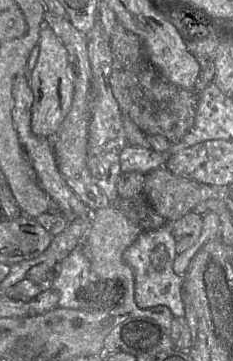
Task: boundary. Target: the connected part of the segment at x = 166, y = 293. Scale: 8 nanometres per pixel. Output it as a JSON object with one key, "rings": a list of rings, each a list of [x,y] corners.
{"rings":[[[167,227],[143,231],[135,242],[124,251],[123,259],[134,271],[135,302],[139,308],[147,309],[162,305],[168,307],[174,317],[185,317],[184,278],[178,276],[173,268],[176,255],[176,241]]]}

